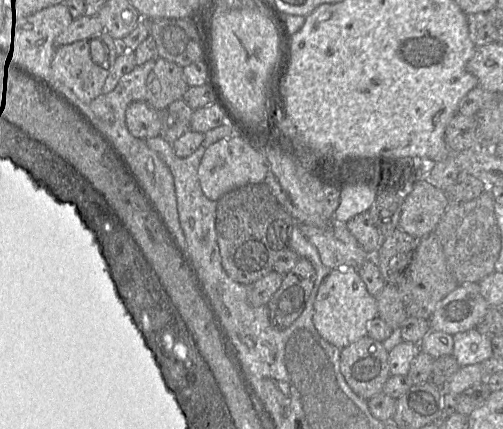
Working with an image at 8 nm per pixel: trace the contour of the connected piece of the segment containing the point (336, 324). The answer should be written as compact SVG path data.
M357 268L330 271L321 283L314 302L313 324L328 343L342 349L367 335L369 322L378 316L375 296L369 294Z

